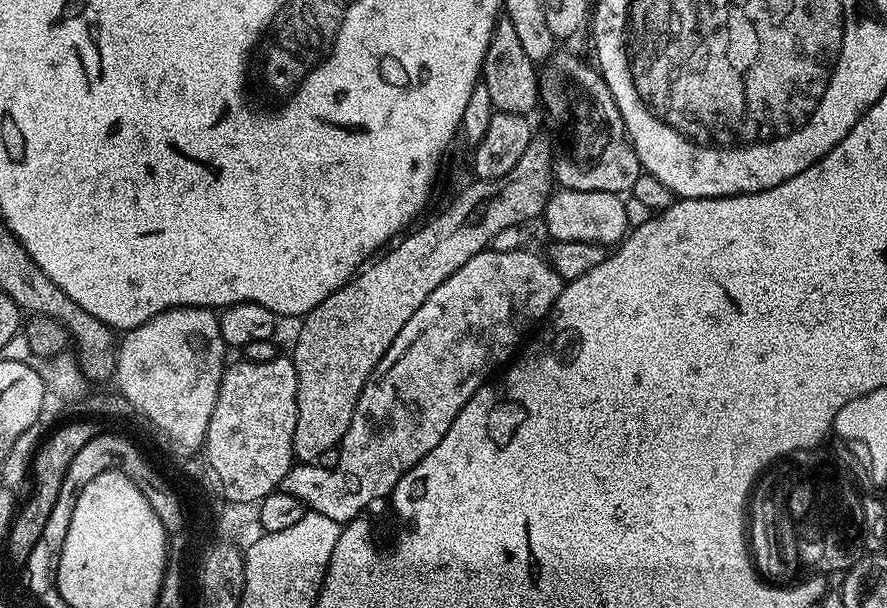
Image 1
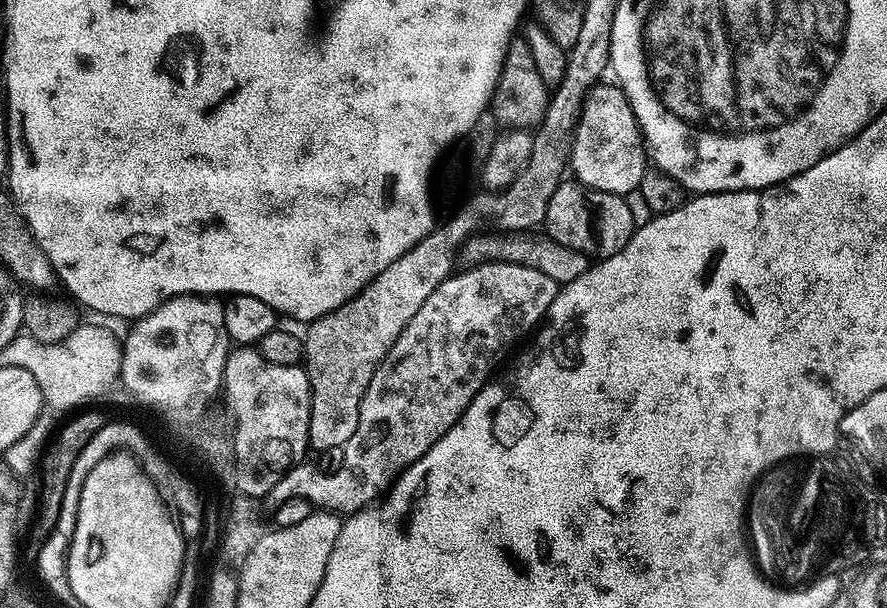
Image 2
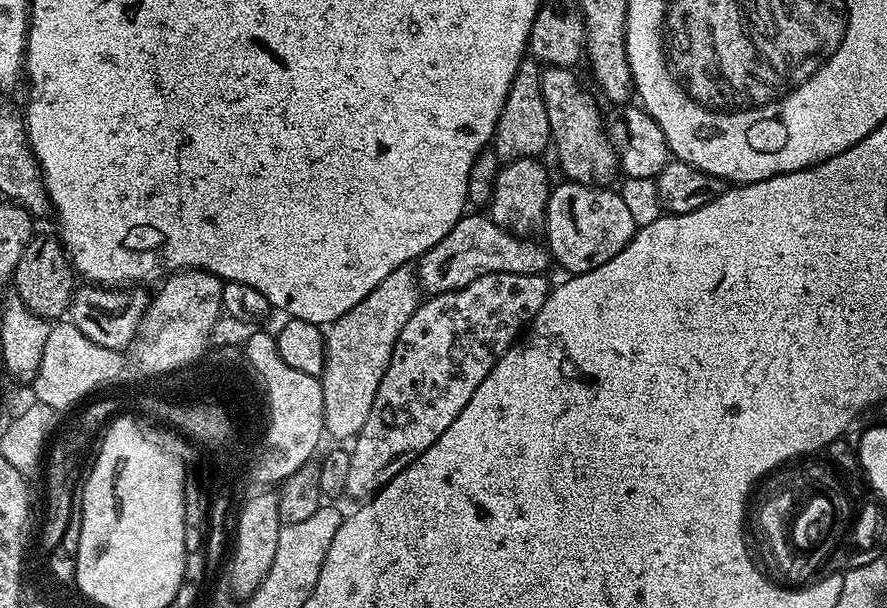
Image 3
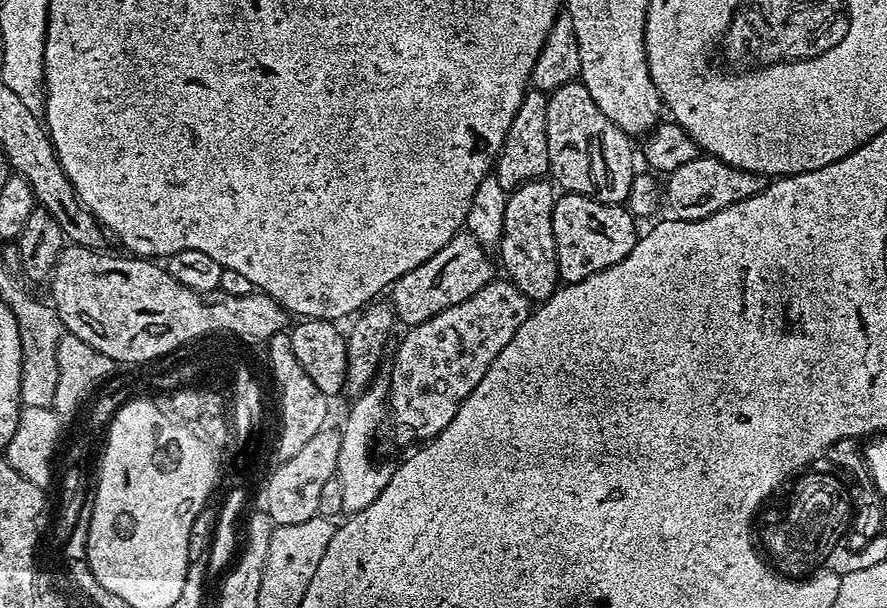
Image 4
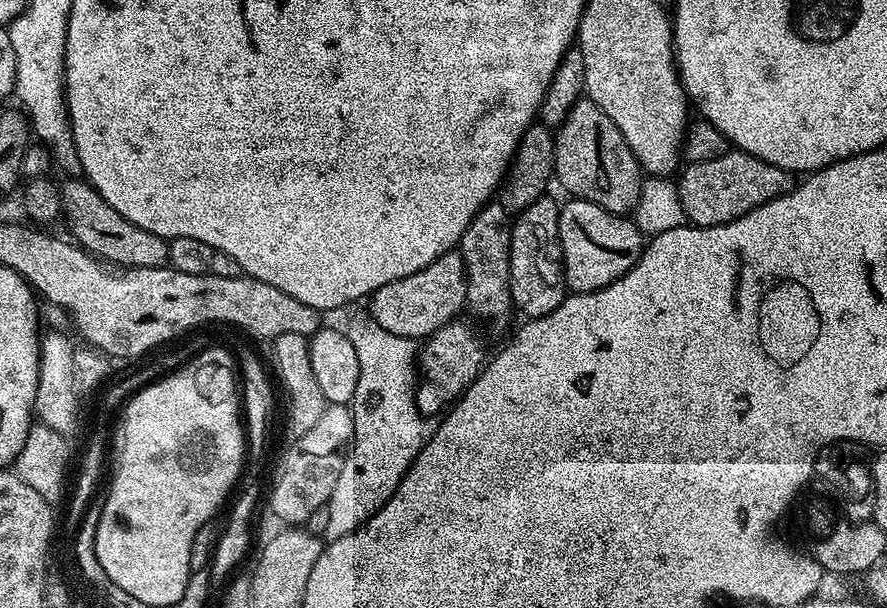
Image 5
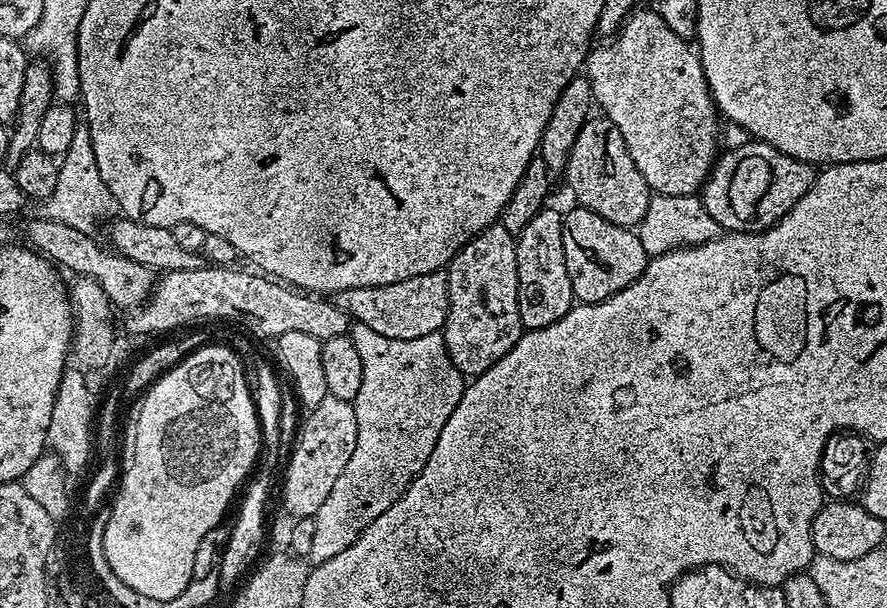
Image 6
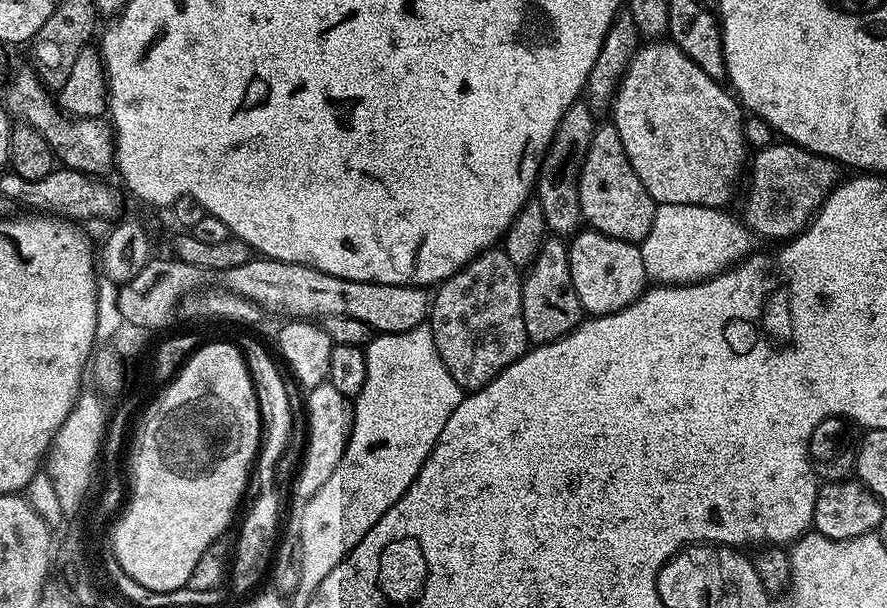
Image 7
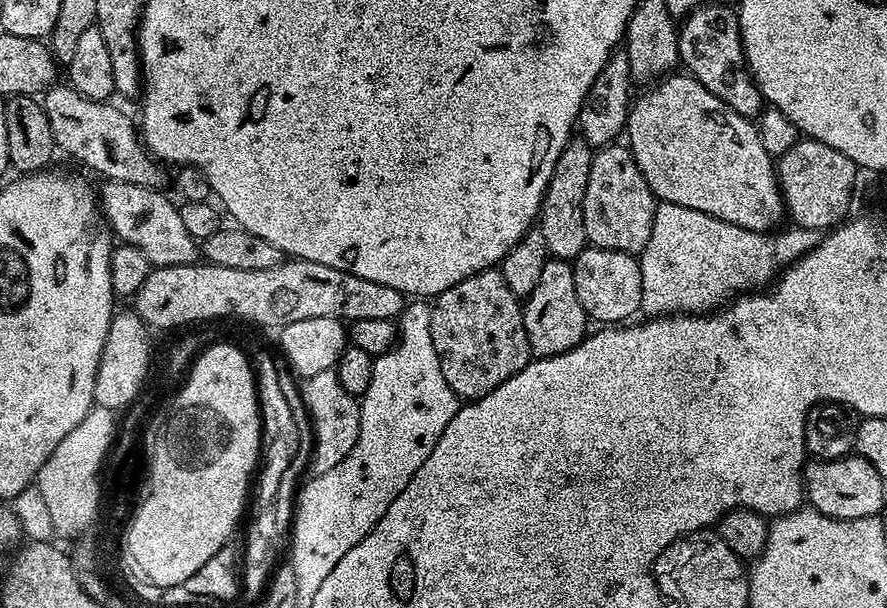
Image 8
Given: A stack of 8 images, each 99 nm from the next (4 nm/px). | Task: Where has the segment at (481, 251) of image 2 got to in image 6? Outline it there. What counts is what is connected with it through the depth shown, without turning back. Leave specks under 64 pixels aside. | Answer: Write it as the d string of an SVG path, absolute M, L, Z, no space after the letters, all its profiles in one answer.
M441 270L418 274L418 278L406 278L386 286L358 286L335 293L334 302L346 313L349 321L370 326L374 334L382 334L385 338L422 338L422 334L441 331L446 322L448 273Z

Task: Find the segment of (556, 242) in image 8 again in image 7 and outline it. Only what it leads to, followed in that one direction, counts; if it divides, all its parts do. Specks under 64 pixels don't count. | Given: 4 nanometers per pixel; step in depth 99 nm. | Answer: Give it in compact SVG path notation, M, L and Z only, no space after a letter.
M587 103L572 104L566 110L566 114L562 114L558 130L550 142L548 152L544 155L540 174L536 178L534 196L542 206L542 214L546 214L546 226L553 237L571 238L581 231L580 171L597 127L597 117L593 115Z

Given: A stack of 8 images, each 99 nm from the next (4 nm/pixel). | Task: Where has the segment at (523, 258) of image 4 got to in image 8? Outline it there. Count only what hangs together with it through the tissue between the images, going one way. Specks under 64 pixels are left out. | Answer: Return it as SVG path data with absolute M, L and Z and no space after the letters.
M555 258L545 260L538 286L534 286L522 307L526 338L530 342L533 357L566 354L566 350L578 346L589 335L590 321L582 310L582 302L578 302L578 290L574 290L574 274L569 261Z

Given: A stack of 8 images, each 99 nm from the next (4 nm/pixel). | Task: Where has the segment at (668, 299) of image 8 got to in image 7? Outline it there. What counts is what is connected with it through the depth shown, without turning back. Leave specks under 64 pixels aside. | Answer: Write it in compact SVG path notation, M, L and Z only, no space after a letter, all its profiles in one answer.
M661 204L654 214L654 222L650 222L650 234L639 241L642 254L642 266L646 266L649 281L662 284L696 284L700 280L709 280L721 272L740 263L753 251L753 233L747 224L727 216L724 208L707 208L697 204Z

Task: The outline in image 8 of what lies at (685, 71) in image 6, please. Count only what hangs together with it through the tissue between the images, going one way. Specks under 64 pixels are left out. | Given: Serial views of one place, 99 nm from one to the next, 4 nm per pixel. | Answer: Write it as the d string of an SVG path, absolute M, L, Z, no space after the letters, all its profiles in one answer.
M669 74L663 77L660 83L651 87L654 89L648 94L642 95L639 100L637 97L636 103L633 103L628 109L626 144L627 147L631 148L632 157L636 160L638 170L642 170L642 178L646 178L652 195L656 197L657 201L686 206L690 210L702 210L702 214L710 214L714 218L722 218L722 222L730 222L734 226L742 226L746 230L770 232L779 229L781 227L780 219L785 219L786 216L784 197L780 195L780 182L776 179L774 157L766 154L766 149L762 147L762 138L758 138L758 130L755 123L749 117L738 114L738 110L726 106L726 102L722 102L722 98L714 98L714 94L710 94L710 90L706 90L706 86L702 86L702 82L698 82L691 74L676 75Z

